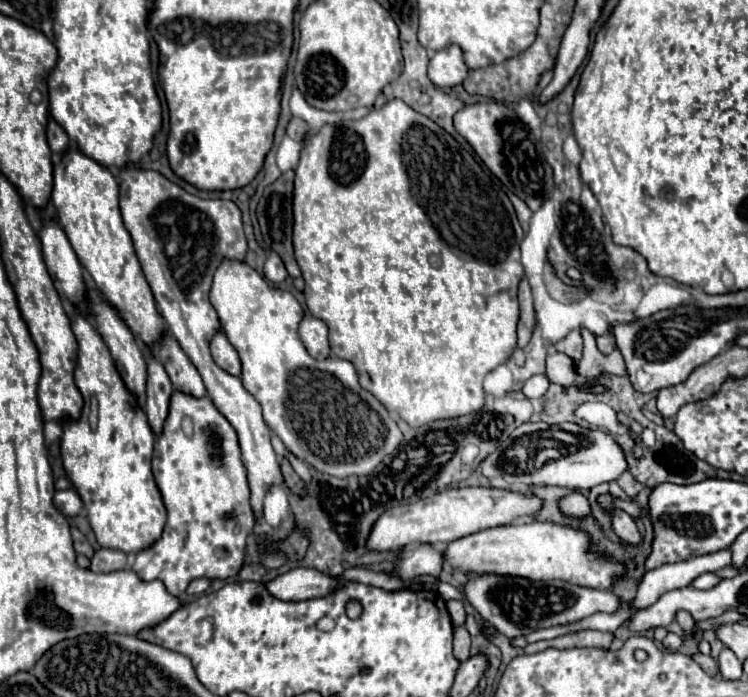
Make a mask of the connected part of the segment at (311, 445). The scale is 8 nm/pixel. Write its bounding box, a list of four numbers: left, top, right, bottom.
[211,259,401,477]

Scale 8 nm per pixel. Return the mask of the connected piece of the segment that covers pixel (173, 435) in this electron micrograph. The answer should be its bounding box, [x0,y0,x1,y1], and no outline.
[131,391,255,597]

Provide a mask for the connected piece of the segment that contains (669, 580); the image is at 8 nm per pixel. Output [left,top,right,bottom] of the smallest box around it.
[633,549,731,607]

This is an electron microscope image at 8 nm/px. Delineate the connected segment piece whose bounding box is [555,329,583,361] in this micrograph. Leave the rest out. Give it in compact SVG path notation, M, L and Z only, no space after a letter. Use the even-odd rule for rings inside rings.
M579 329L571 331L565 339L561 339L559 343L555 343L555 349L557 349L557 351L563 351L563 353L569 355L571 359L579 361L579 359L581 359L581 349L583 349L583 339L581 339Z

